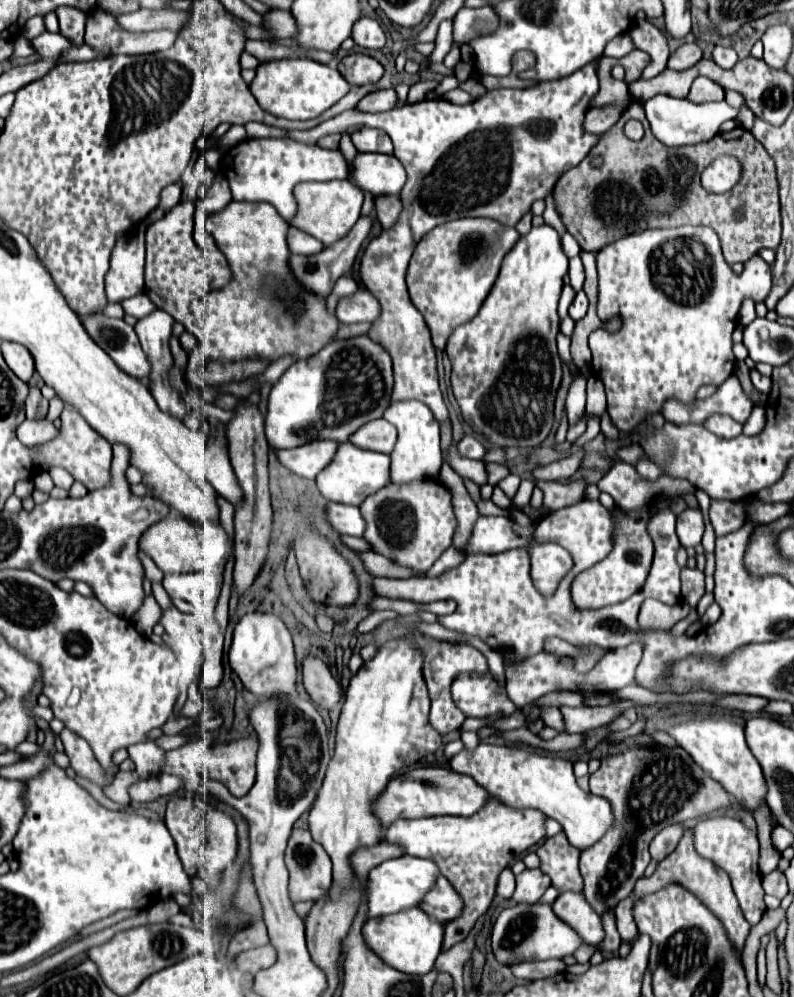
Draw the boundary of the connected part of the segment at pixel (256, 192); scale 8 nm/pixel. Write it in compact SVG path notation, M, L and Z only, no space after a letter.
M289 138L245 140L223 154L219 170L229 182L233 200L269 202L287 222L297 214L297 200L293 196L295 184L307 180L347 178L347 162L339 150L325 150L317 144L301 144Z

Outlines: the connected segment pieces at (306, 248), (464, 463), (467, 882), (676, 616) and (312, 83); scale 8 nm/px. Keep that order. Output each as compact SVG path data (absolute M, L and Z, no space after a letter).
M295 226L289 228L287 244L289 244L291 254L307 254L307 256L309 254L315 254L315 252L321 252L325 248L317 238L309 236L307 232L303 232L303 230L295 228Z
M455 446L449 448L449 464L453 466L453 470L455 470L459 476L473 480L477 486L487 484L485 464L483 464L483 462L477 462L477 460L461 458L461 456L457 454L457 448L455 448Z
M491 800L487 808L477 812L475 816L461 818L461 816L431 816L431 818L415 818L415 820L395 820L385 830L385 840L405 850L409 856L431 858L437 862L441 874L453 884L453 888L463 896L465 910L463 914L445 924L445 940L443 950L463 942L479 916L485 914L489 908L497 878L507 868L507 864L517 858L521 852L537 844L545 836L543 828L545 814L537 810L513 810L501 804L499 800Z
M645 600L639 612L639 626L641 630L667 630L675 626L679 620L687 618L693 608L683 602L675 606L665 606L657 600Z
M285 58L259 64L257 76L249 88L265 112L287 120L317 118L349 92L349 84L339 70L319 64L311 58Z

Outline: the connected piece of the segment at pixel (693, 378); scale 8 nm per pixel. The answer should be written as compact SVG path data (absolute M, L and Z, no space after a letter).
M707 226L655 228L623 236L597 252L597 270L597 316L609 320L613 314L621 314L623 328L619 334L607 334L603 328L591 332L591 374L605 384L609 416L623 432L629 432L643 422L647 412L661 412L663 402L669 398L693 402L699 386L723 384L735 370L731 332L735 330L743 300L751 298L753 302L765 302L771 292L771 266L757 254L744 263L742 274L735 274L723 258L717 232Z

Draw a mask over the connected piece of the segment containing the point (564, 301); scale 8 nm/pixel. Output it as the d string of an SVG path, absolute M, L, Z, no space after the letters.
M564 285L558 303L558 314L561 320L568 315L568 308L575 297L575 291L570 285Z

